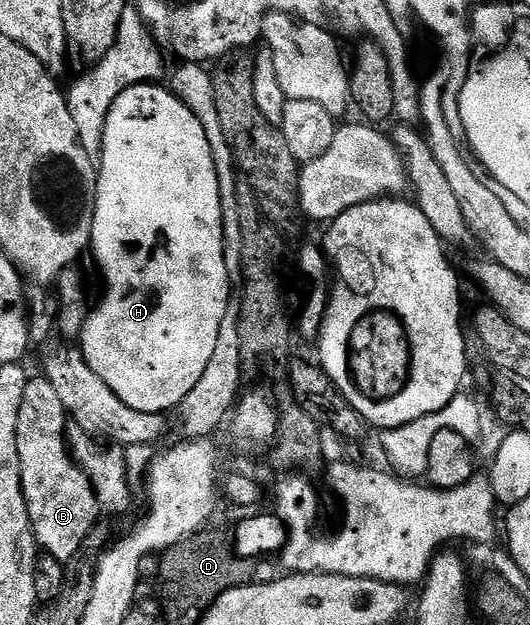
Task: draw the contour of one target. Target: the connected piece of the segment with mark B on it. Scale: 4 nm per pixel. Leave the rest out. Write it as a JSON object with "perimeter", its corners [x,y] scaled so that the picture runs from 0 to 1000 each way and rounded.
{"perimeter":[[[85,605],[51,606],[45,618],[45,643],[38,643],[38,670],[30,680],[30,720],[38,720],[38,765],[45,784],[45,803],[53,803],[53,829],[81,885],[108,896],[130,899],[157,882],[162,862],[187,837],[189,814],[174,771],[140,739],[128,715],[125,682],[128,667],[121,643],[106,632],[98,611]]]}

